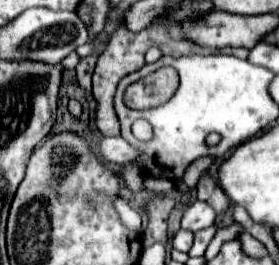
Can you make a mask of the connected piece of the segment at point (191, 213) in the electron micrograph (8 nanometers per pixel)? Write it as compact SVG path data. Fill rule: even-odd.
M190 203L184 211L184 217L182 217L182 229L188 229L188 231L200 231L208 225L212 225L216 219L216 211L212 211L212 207L208 207L208 203Z

